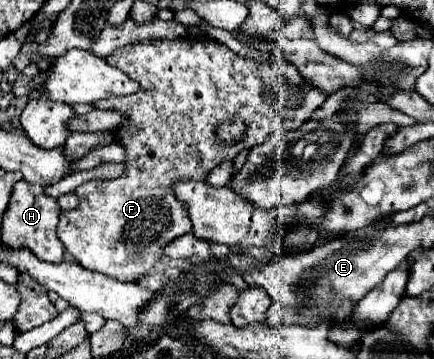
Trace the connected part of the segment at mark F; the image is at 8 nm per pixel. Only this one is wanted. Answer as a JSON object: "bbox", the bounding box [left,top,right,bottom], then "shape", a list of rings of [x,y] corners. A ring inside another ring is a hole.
{"bbox":[58,37,326,283],"shape":[[[182,37],[180,41],[156,41],[150,45],[134,43],[120,47],[106,57],[112,67],[122,69],[128,77],[140,83],[140,91],[128,97],[108,97],[96,101],[100,109],[118,109],[126,115],[126,121],[118,127],[114,141],[126,147],[126,173],[112,181],[88,181],[82,183],[74,193],[80,203],[72,211],[60,213],[58,239],[74,259],[86,269],[94,269],[112,279],[124,283],[136,283],[164,257],[164,247],[172,239],[188,233],[192,223],[180,201],[176,201],[170,185],[176,179],[204,181],[206,173],[224,159],[234,159],[242,149],[250,149],[266,139],[270,131],[298,129],[310,119],[310,113],[326,99],[318,89],[308,89],[304,97],[296,89],[288,89],[288,61],[258,63],[244,59],[230,51],[218,41],[206,41],[202,37]],[[242,119],[246,125],[244,139],[228,143],[212,143],[212,133],[222,121]]]}

